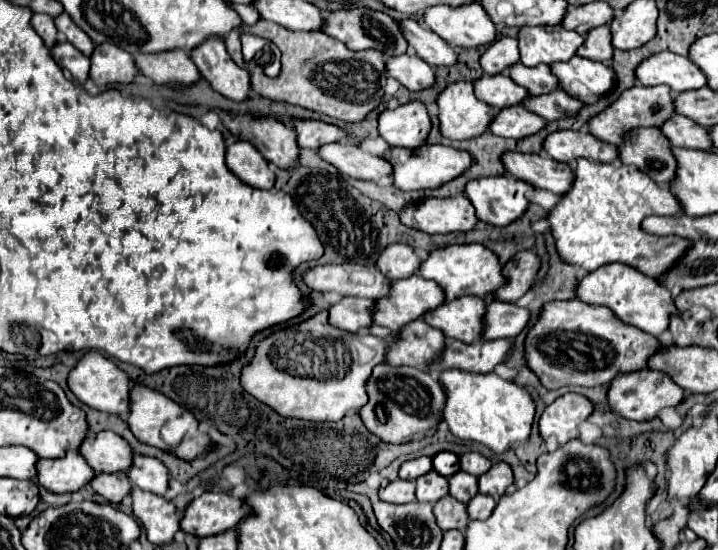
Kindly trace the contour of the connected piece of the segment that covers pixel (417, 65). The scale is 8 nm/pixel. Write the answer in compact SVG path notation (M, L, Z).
M403 54L403 56L387 58L387 74L391 78L399 80L411 92L419 92L419 90L431 88L435 84L433 68L415 54L413 56Z

